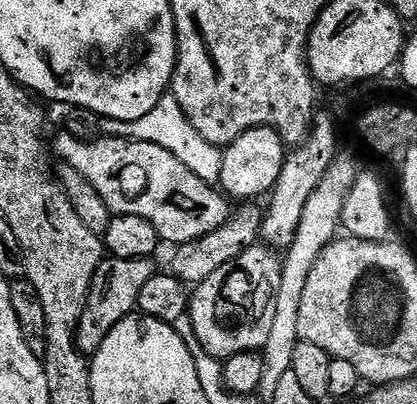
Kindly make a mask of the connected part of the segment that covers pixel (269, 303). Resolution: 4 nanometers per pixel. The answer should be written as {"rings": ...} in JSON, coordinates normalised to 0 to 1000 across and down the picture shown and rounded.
{"rings":[[[619,604],[554,644],[554,653],[535,653],[496,693],[470,700],[451,782],[477,851],[496,874],[537,891],[573,871],[633,869],[640,832],[650,832],[657,809],[676,651],[647,611]]]}

